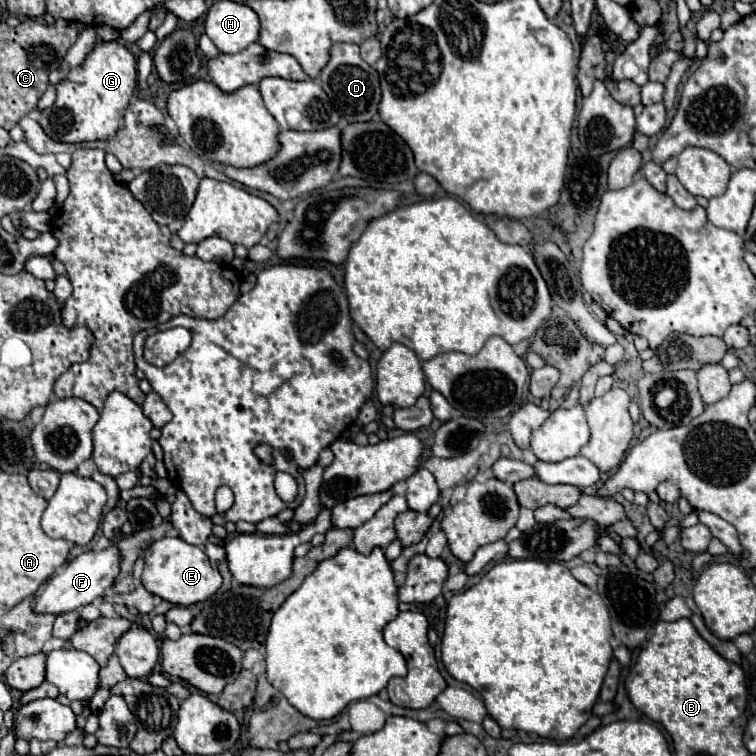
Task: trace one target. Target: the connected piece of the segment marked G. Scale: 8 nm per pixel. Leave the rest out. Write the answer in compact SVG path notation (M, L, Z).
M97 41L89 51L85 61L71 69L67 79L57 85L57 101L51 109L41 111L41 127L55 141L81 143L81 141L97 141L111 139L123 117L129 99L133 97L137 85L137 59L133 53L121 43L115 41Z

